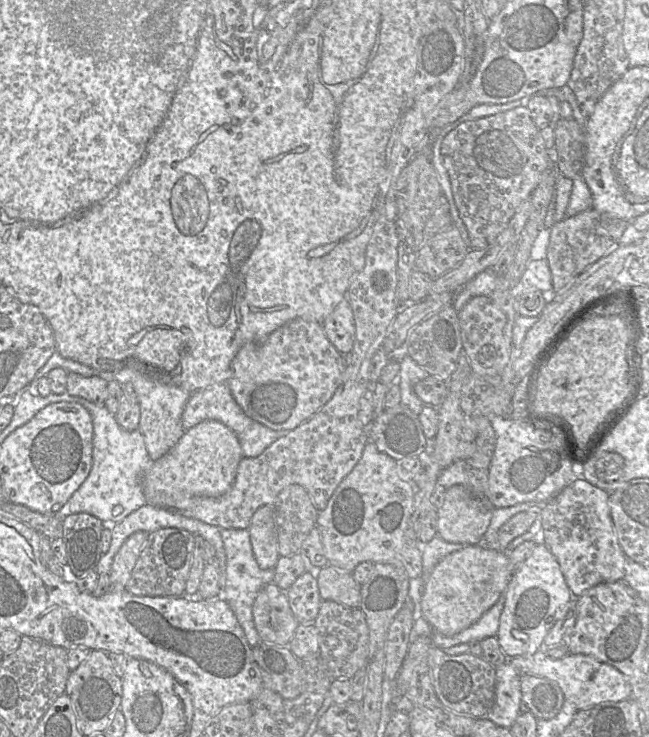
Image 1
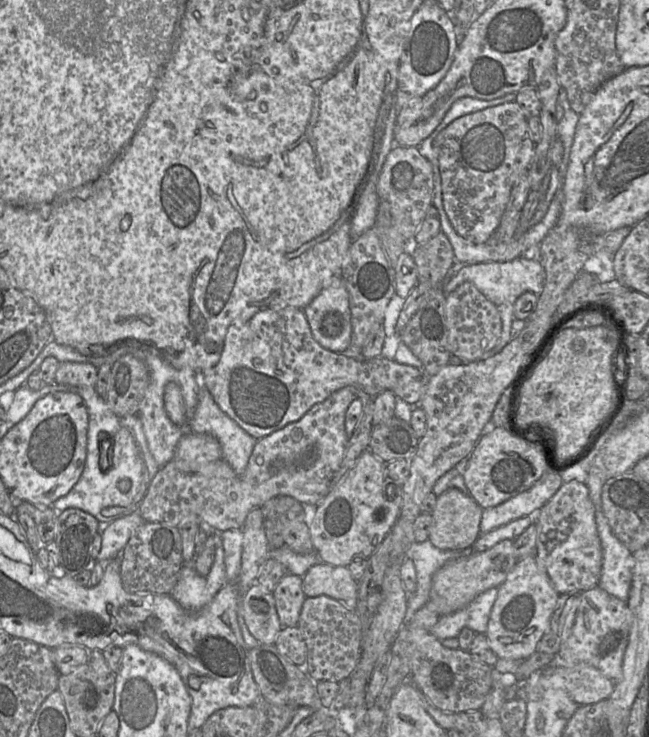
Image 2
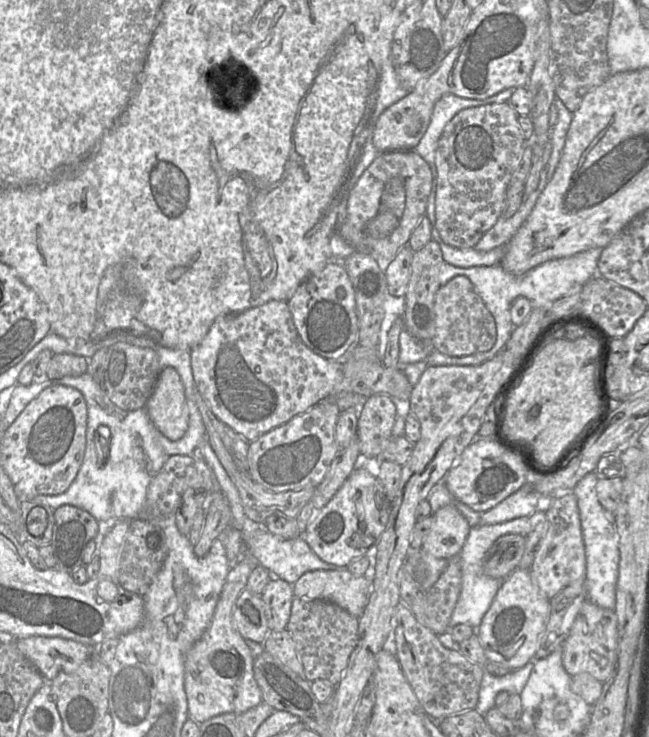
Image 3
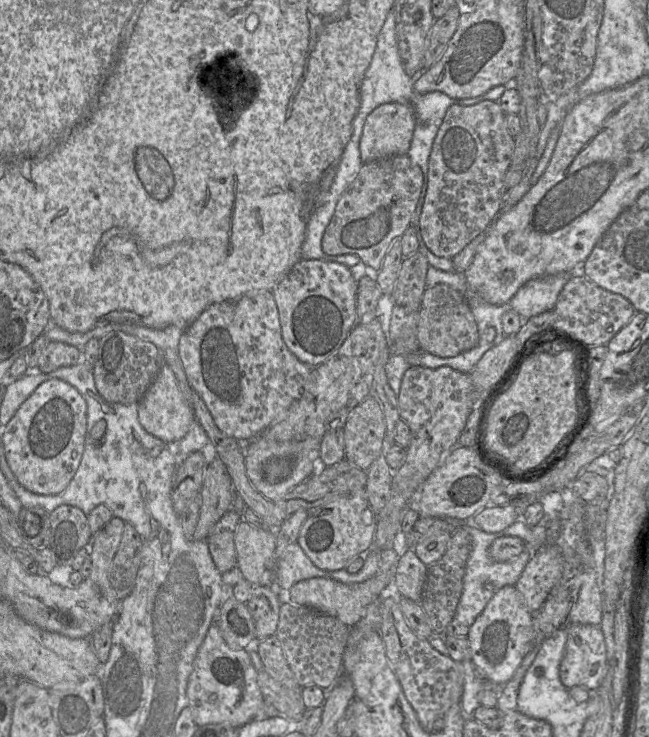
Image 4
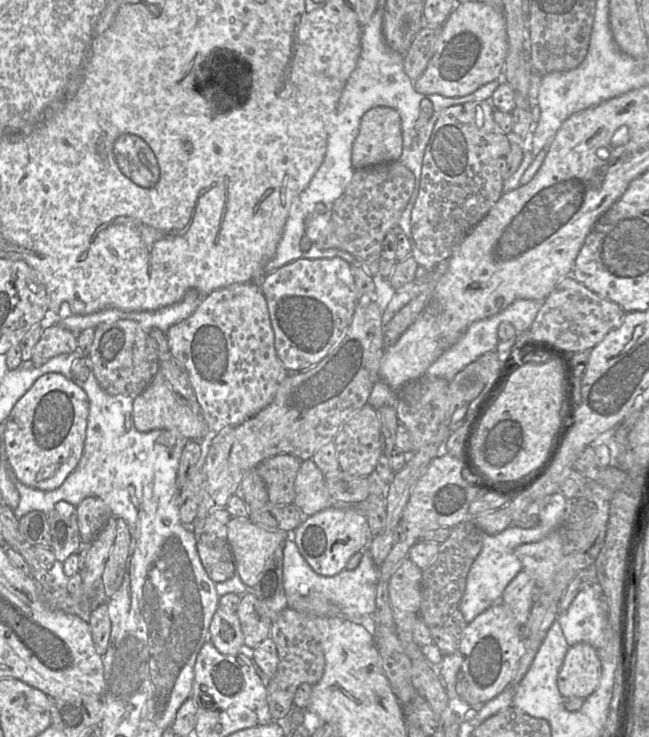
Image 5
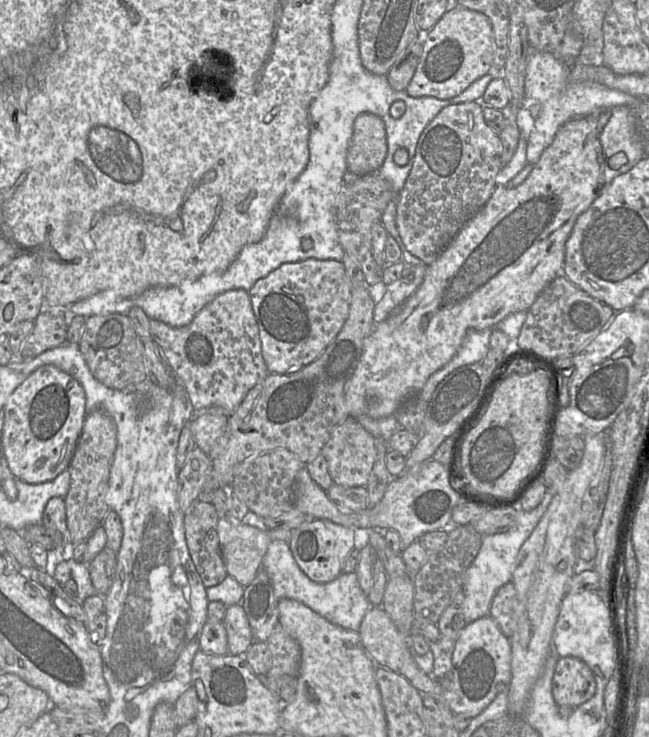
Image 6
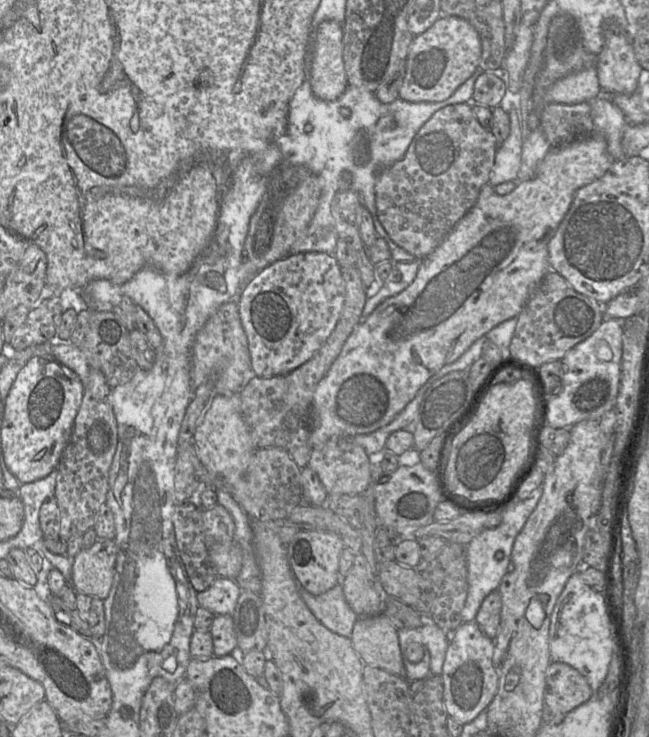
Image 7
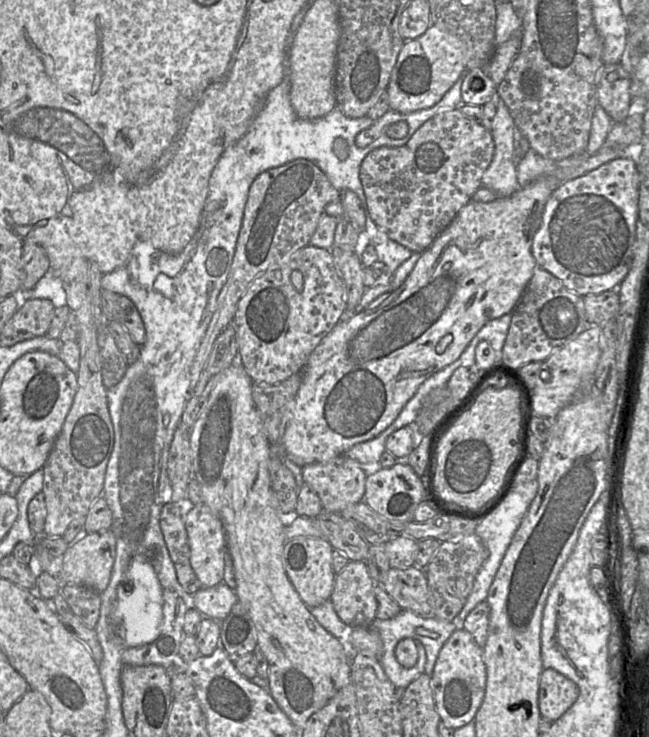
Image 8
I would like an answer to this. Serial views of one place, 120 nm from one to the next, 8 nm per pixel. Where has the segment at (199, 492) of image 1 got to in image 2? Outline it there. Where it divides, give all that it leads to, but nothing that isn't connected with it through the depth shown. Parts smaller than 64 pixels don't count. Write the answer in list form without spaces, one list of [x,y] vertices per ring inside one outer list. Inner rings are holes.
[[[188,433],[180,439],[171,459],[174,466],[184,473],[196,473],[218,460],[222,460],[222,450],[217,438],[196,433]]]

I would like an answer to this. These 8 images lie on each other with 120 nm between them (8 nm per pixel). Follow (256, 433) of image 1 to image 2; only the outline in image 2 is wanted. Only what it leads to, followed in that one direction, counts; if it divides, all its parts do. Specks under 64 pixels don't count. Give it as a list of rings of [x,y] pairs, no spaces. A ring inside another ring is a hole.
[[[204,386],[200,387],[197,407],[189,426],[193,433],[210,434],[217,438],[222,460],[237,474],[245,472],[258,440],[227,416]]]

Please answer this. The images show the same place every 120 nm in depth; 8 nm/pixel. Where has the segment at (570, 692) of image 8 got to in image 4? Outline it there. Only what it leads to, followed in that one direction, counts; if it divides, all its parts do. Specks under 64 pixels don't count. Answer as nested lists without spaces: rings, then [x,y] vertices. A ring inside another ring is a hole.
[[[577,624],[567,628],[560,680],[570,689],[582,686],[596,690],[602,683],[607,666],[606,645],[600,625]]]

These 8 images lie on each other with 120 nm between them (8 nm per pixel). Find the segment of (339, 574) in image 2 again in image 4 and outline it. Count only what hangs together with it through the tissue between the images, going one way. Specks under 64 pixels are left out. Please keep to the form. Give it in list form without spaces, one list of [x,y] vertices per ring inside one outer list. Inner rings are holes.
[[[388,549],[383,552],[383,558],[378,572],[367,581],[355,584],[344,584],[325,577],[301,580],[291,587],[290,602],[314,608],[337,618],[349,627],[354,627],[363,617],[367,606],[377,600],[384,589],[395,587],[394,575],[398,562],[398,557],[394,549]]]

